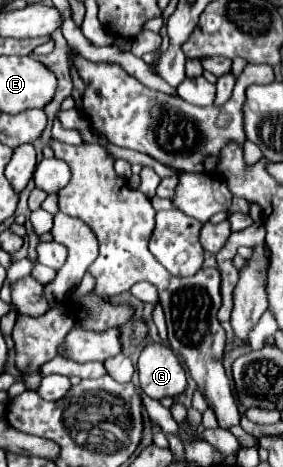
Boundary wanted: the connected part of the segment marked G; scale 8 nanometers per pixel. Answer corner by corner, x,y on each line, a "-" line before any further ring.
148,343
138,359
140,387
152,399
178,397
186,389
186,371
164,343

